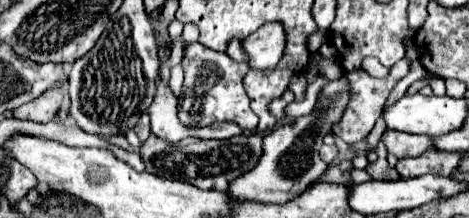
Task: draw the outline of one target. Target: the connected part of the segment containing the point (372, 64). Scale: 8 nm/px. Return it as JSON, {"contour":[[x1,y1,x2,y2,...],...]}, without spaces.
{"contour":[[366,58,366,60,362,60,362,70,366,70,370,76,374,76,374,78,384,78,386,74,388,74,388,68,386,66,382,66,376,58]]}

